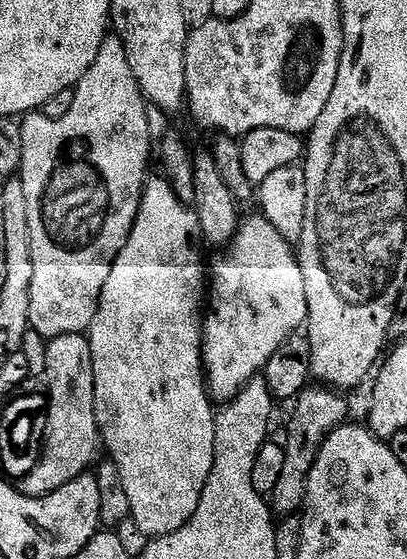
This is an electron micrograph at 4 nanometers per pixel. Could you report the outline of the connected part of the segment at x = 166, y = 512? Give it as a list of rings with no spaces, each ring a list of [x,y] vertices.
[[[153,180],[151,184],[144,190],[144,199],[140,202],[140,215],[136,218],[136,226],[132,228],[132,238],[128,241],[128,246],[120,253],[118,259],[114,263],[112,268],[112,277],[108,280],[108,283],[102,295],[100,296],[100,309],[96,313],[96,318],[92,324],[90,330],[90,340],[92,342],[92,354],[94,355],[94,369],[96,371],[96,412],[100,416],[100,432],[102,434],[102,445],[112,456],[113,461],[116,463],[117,469],[120,471],[119,478],[121,484],[124,486],[124,490],[127,493],[127,498],[130,499],[130,505],[132,507],[131,520],[136,521],[137,527],[135,527],[141,534],[144,534],[148,539],[155,539],[157,537],[165,537],[170,535],[174,531],[178,531],[183,525],[188,523],[194,514],[198,511],[200,506],[200,500],[204,497],[204,489],[208,486],[208,480],[212,475],[212,469],[216,466],[216,447],[218,444],[218,413],[212,410],[214,406],[213,398],[210,396],[210,390],[206,380],[206,366],[204,363],[204,338],[206,336],[204,327],[202,324],[202,314],[206,309],[206,265],[204,269],[204,253],[200,250],[200,229],[202,233],[202,220],[199,213],[191,204],[185,203],[179,194],[176,193],[175,188],[166,180],[156,181]]]

